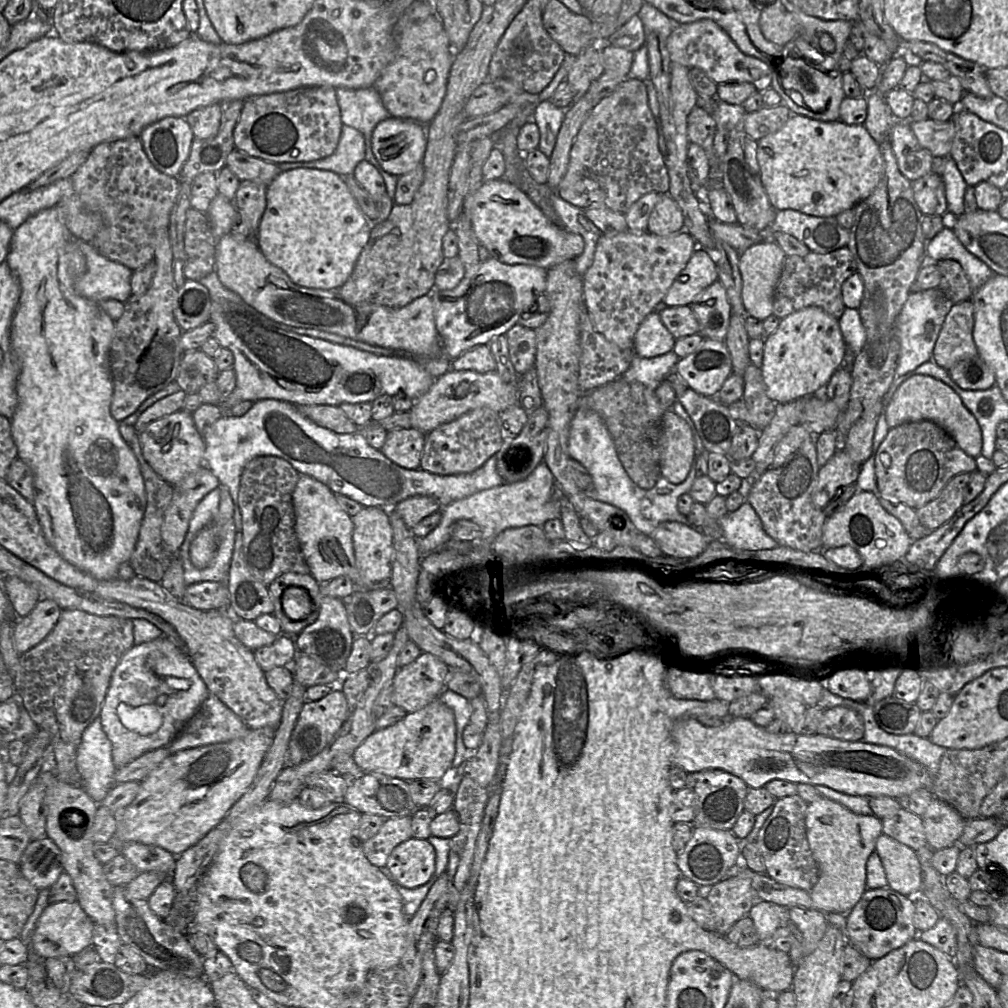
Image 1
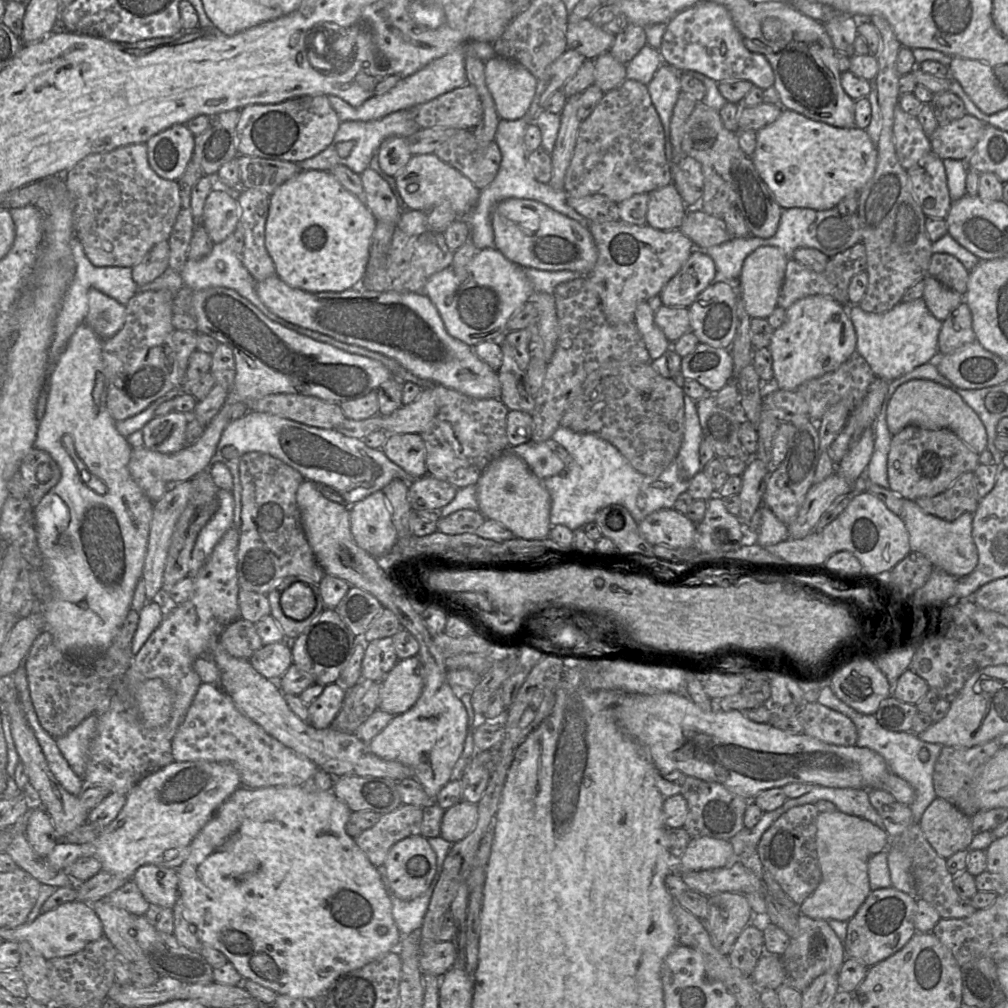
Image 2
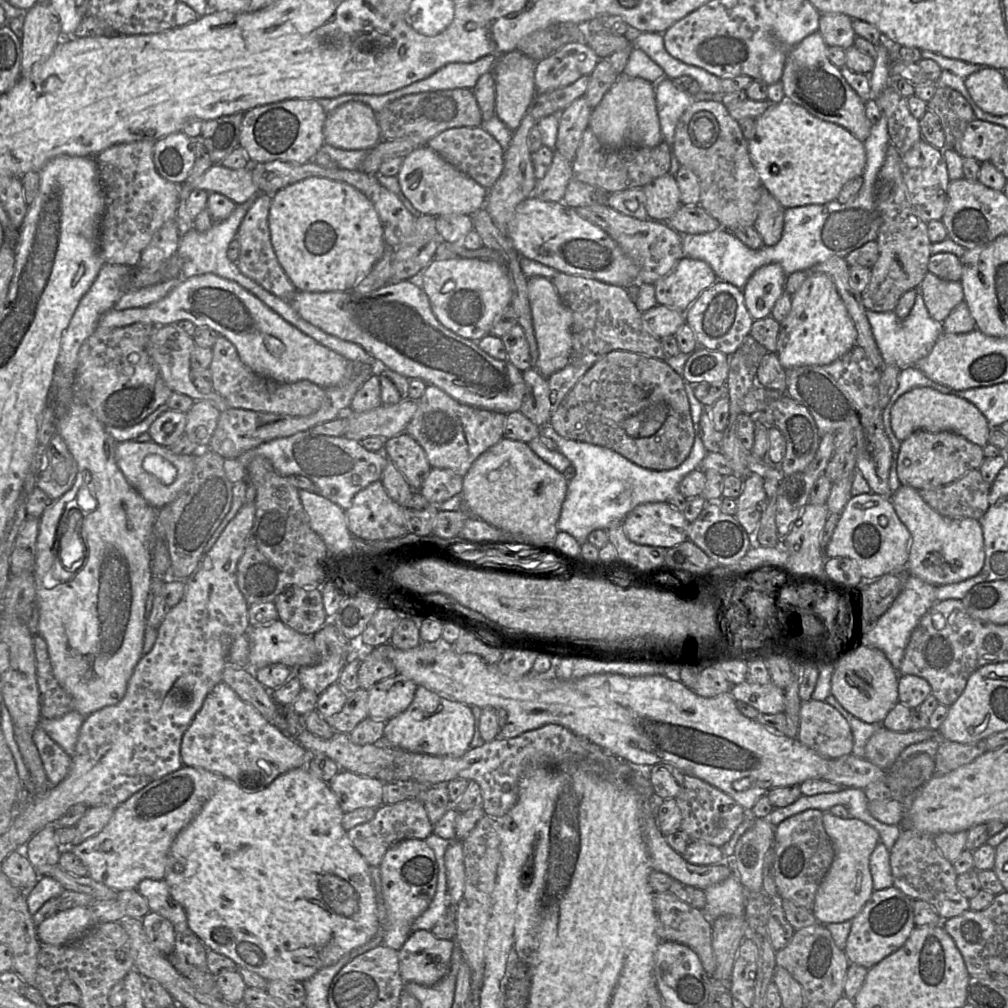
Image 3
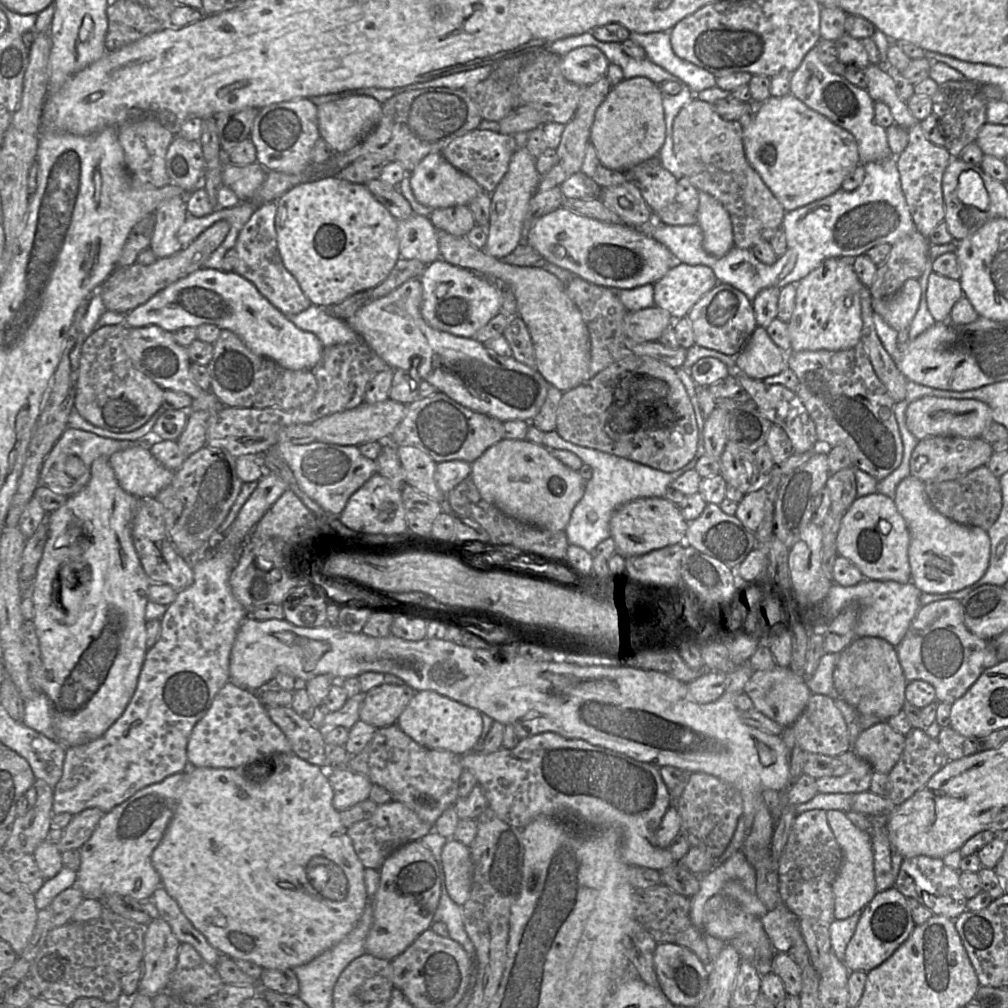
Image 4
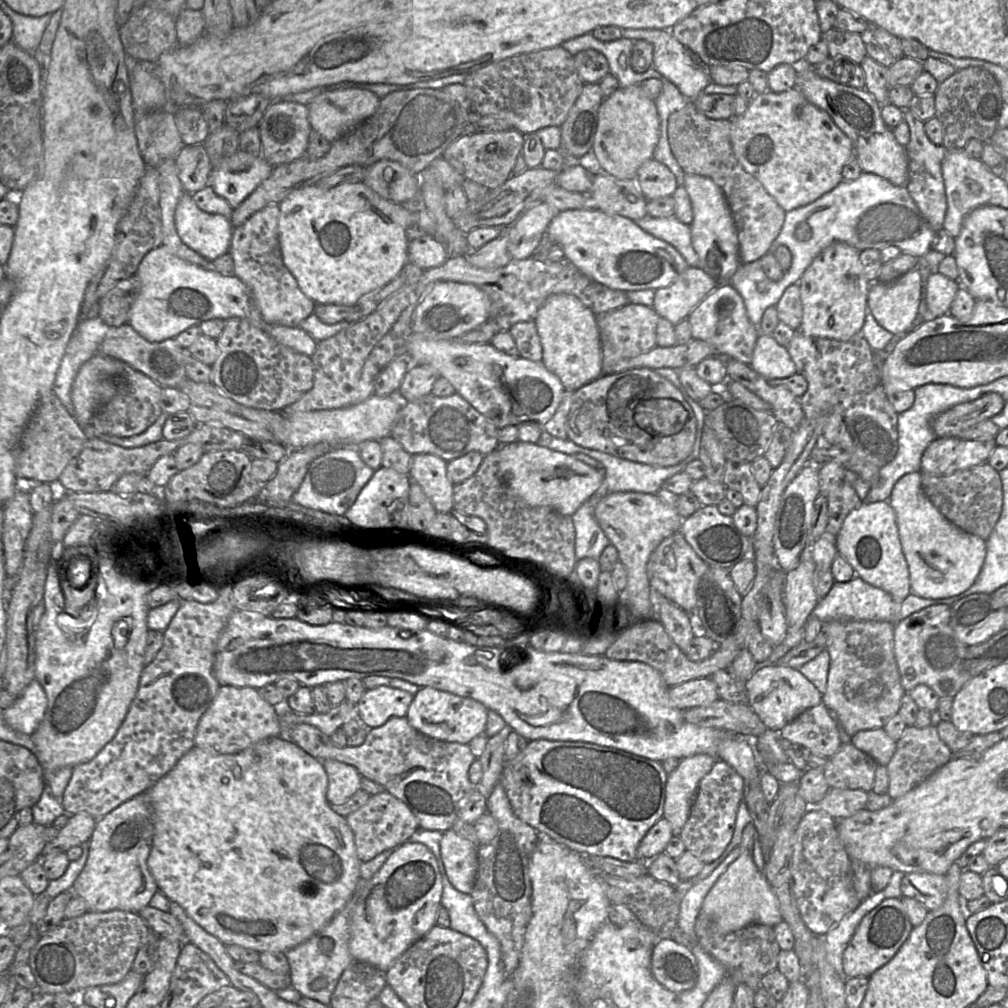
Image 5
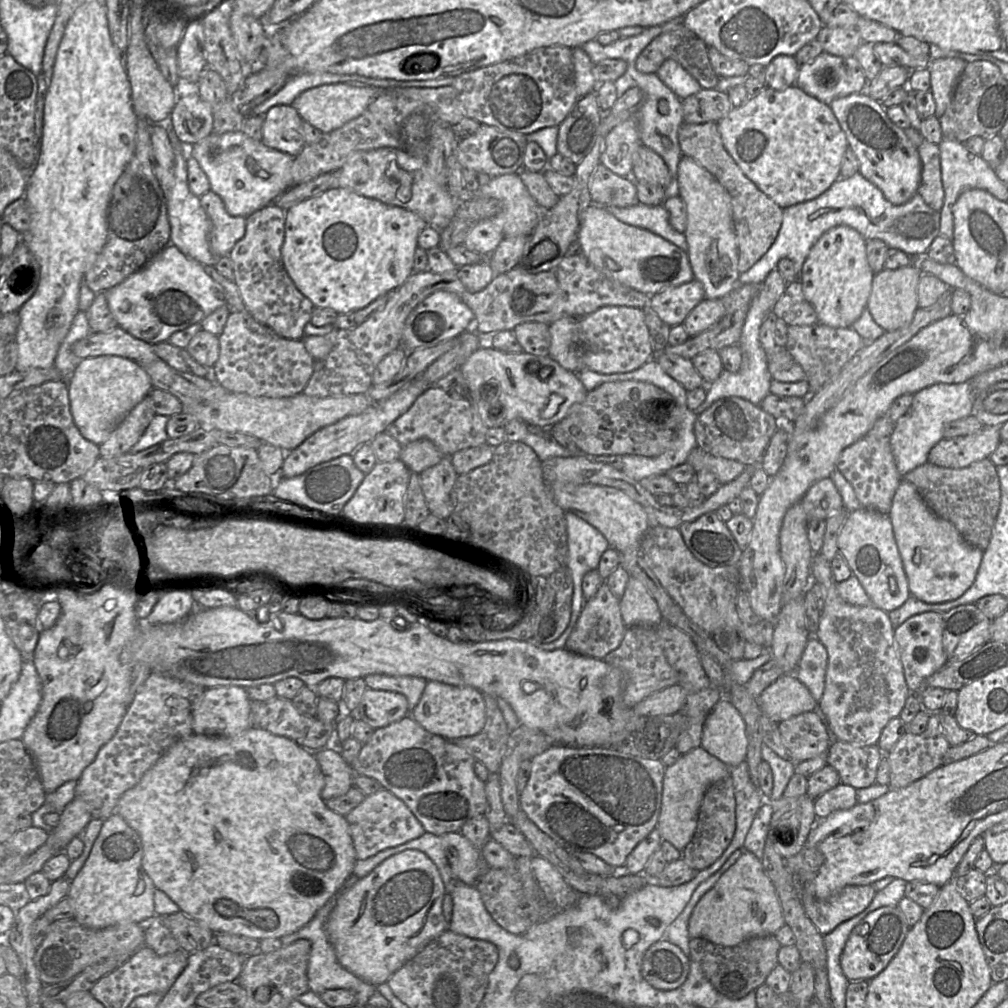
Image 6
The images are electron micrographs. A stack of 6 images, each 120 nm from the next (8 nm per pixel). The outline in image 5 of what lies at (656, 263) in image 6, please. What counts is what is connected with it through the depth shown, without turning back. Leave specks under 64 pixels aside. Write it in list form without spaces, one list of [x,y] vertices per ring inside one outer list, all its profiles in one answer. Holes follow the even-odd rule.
[[[596,207],[556,212],[547,226],[546,234],[554,244],[558,244],[563,249],[564,257],[582,273],[616,290],[627,292],[667,287],[688,267],[684,257],[676,248],[645,232],[634,220],[621,215],[608,214]]]

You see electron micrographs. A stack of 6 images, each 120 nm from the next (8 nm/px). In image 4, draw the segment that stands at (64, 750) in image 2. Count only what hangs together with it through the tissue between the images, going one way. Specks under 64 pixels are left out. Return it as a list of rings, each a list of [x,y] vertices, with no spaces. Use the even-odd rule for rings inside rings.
[[[35,690],[34,695],[25,700],[22,722],[47,738],[57,741],[52,722],[51,704],[43,692]]]

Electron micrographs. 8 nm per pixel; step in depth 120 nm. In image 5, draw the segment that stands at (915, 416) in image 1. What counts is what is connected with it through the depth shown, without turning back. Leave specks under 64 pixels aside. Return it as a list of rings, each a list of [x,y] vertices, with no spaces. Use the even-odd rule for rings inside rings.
[[[990,392],[971,402],[957,404],[937,415],[931,422],[937,438],[959,437],[969,427],[997,415],[1003,410],[1004,399]]]

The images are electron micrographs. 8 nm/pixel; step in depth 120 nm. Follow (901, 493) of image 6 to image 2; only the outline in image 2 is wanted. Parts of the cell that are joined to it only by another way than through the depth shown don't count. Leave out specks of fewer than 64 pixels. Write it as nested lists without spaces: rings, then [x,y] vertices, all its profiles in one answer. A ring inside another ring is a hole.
[[[904,499],[900,516],[909,534],[910,550],[923,554],[934,566],[954,577],[963,577],[971,573],[978,564],[978,552],[972,538],[973,513],[963,513],[954,521],[946,521],[925,513],[913,500]]]

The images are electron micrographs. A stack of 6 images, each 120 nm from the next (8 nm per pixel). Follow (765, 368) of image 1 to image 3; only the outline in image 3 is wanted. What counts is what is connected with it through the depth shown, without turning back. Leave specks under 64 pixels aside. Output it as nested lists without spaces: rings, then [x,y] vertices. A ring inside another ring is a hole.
[[[808,273],[798,291],[792,295],[791,310],[780,323],[776,355],[784,369],[801,366],[824,366],[840,359],[856,344],[857,331],[832,280],[823,273]]]

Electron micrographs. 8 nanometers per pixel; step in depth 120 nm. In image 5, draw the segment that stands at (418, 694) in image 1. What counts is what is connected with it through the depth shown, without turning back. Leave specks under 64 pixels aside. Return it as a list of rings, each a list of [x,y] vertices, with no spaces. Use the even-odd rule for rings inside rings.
[[[389,686],[366,689],[355,705],[355,717],[366,728],[376,728],[392,717],[405,717],[413,695]]]

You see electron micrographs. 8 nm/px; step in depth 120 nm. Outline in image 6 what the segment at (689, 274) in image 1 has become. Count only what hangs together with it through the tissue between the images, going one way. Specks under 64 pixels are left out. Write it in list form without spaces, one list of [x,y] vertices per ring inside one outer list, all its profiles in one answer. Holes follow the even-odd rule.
[[[697,279],[650,295],[648,308],[670,327],[682,324],[688,314],[705,298],[703,285]]]

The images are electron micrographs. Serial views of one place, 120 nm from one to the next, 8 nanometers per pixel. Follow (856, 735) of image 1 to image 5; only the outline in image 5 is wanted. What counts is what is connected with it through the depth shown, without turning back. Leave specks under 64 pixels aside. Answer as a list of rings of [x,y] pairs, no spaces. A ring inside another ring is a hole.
[[[823,702],[785,725],[779,736],[824,758],[832,757],[842,744],[836,722]]]

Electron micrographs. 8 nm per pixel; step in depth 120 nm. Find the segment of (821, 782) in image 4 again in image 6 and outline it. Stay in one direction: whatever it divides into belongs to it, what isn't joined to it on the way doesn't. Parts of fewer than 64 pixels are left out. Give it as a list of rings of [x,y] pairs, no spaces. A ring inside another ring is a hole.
[[[833,741],[826,753],[826,762],[838,772],[842,784],[862,789],[876,783],[877,769],[884,755],[877,745],[857,746],[847,742]]]

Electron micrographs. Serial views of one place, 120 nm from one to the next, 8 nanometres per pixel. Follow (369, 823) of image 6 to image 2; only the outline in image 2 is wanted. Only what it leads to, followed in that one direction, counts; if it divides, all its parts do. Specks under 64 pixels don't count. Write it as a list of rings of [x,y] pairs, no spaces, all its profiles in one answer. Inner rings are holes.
[[[402,805],[393,812],[382,814],[371,828],[354,838],[358,847],[375,866],[384,864],[389,849],[412,835],[420,835],[423,807]]]

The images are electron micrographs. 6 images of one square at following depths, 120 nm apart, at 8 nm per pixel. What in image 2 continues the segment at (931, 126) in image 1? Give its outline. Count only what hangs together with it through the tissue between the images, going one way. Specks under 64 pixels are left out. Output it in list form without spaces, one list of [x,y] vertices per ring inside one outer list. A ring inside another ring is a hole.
[[[966,114],[947,125],[939,125],[929,136],[932,153],[940,159],[966,161],[984,132],[985,122]]]

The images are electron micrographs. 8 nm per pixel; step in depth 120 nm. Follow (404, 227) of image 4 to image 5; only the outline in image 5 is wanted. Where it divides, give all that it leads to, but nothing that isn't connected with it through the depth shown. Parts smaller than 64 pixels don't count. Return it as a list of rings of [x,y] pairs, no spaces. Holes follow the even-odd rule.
[[[428,233],[409,241],[408,254],[409,262],[423,270],[439,267],[449,258],[444,243]]]

